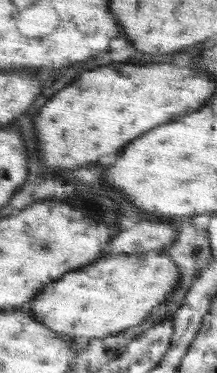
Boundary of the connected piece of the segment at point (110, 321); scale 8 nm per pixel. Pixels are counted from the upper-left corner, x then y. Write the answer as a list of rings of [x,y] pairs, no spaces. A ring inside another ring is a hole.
[[[153,251],[143,254],[109,254],[103,256],[92,264],[85,265],[79,269],[74,269],[71,273],[65,274],[59,281],[45,286],[45,288],[39,294],[36,294],[35,298],[33,298],[31,304],[32,316],[36,318],[37,322],[48,326],[53,332],[58,332],[59,334],[62,334],[62,336],[72,336],[72,338],[87,338],[87,344],[89,344],[89,341],[93,341],[94,339],[117,334],[118,332],[132,326],[149,323],[151,312],[153,312],[156,306],[165,302],[167,295],[170,295],[170,292],[177,288],[179,280],[181,280],[179,263],[173,263],[166,254],[159,254],[158,252]]]

